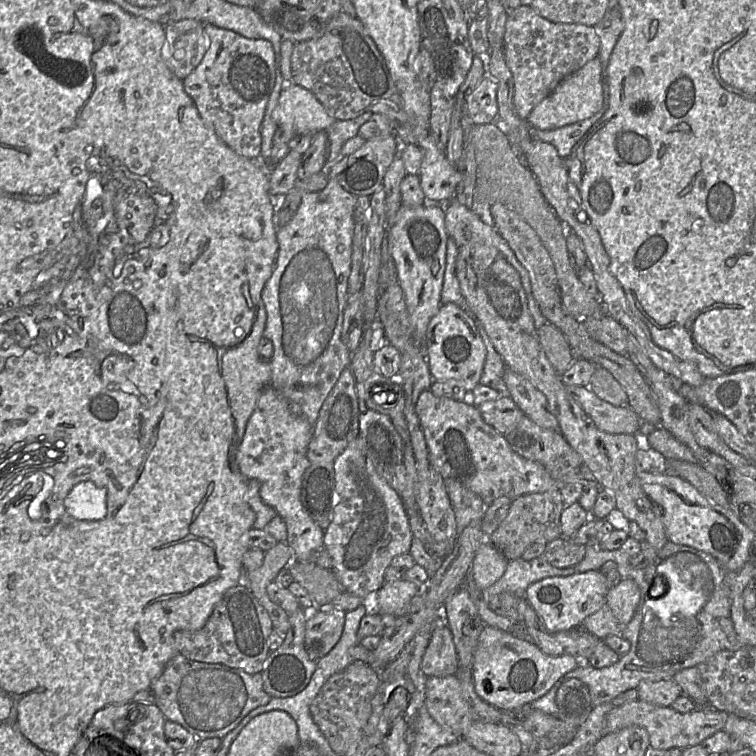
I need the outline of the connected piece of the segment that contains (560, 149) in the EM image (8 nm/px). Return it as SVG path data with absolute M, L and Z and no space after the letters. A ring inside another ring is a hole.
M601 108L596 114L577 123L569 124L552 130L533 128L533 135L553 145L559 156L568 159L574 145L583 138L587 131L604 115Z

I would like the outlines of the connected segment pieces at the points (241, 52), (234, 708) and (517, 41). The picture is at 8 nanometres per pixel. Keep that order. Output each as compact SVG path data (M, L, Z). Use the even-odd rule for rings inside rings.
M212 24L204 25L208 48L200 64L183 80L200 117L235 153L260 158L261 125L275 85L275 52L264 39L249 39Z
M176 654L166 664L162 674L150 686L155 694L155 704L166 720L173 721L192 733L198 741L208 738L222 739L255 708L269 703L271 696L263 688L260 673L248 674L243 670L224 664L210 664L193 661Z
M523 4L515 8L507 15L504 55L513 77L513 103L519 117L527 120L534 107L565 77L597 57L599 48L600 39L593 26L551 22Z

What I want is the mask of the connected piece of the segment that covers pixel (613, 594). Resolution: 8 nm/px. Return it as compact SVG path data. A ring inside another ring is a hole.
M632 579L621 580L606 595L606 604L623 626L627 625L633 618L639 601L640 591Z

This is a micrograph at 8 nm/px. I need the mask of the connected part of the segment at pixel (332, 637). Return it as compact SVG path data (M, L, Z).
M329 606L309 611L305 627L305 650L314 661L326 656L339 641L345 613Z

